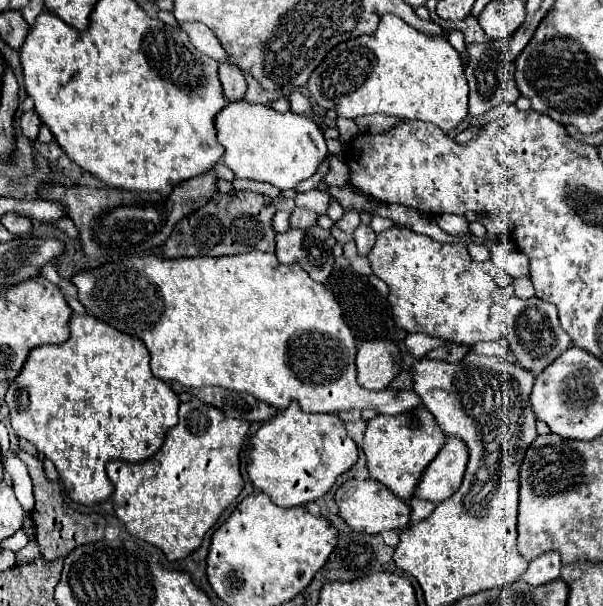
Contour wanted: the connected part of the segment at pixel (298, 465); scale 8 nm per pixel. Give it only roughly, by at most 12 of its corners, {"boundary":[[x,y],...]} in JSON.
{"boundary":[[297,402],[249,440],[277,506],[323,498],[357,462],[337,414]]}

